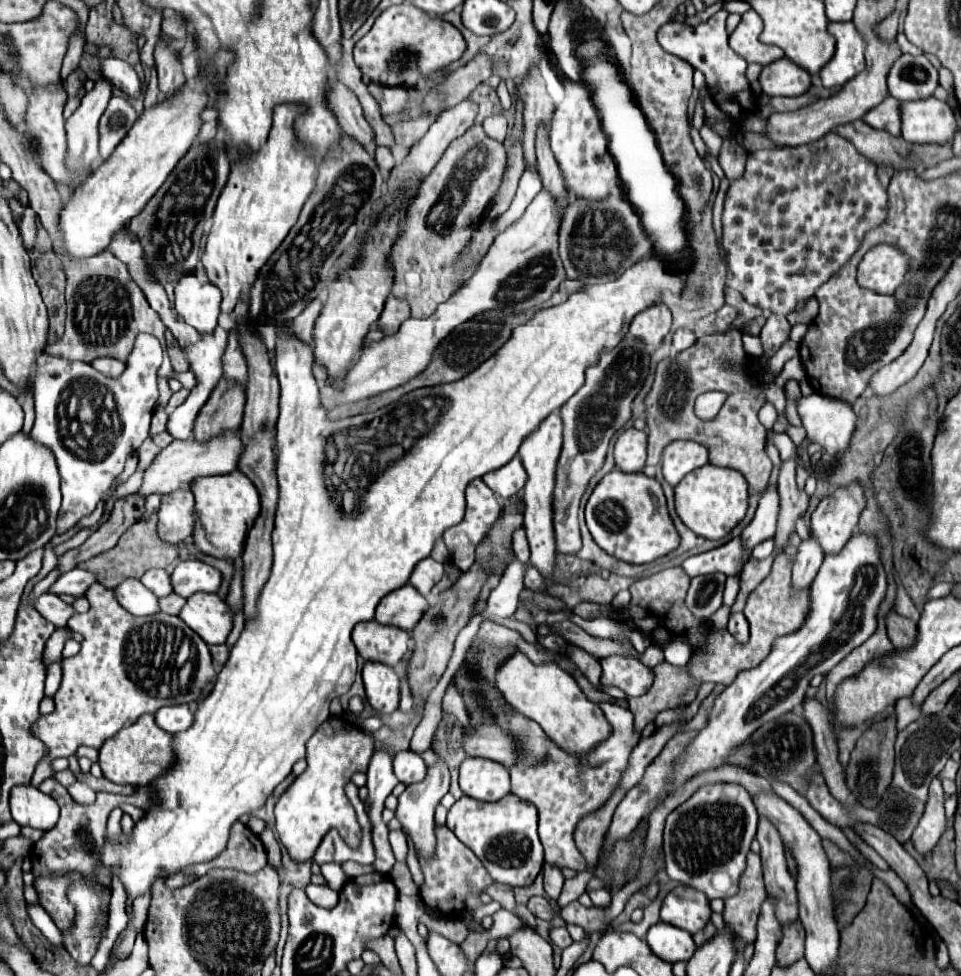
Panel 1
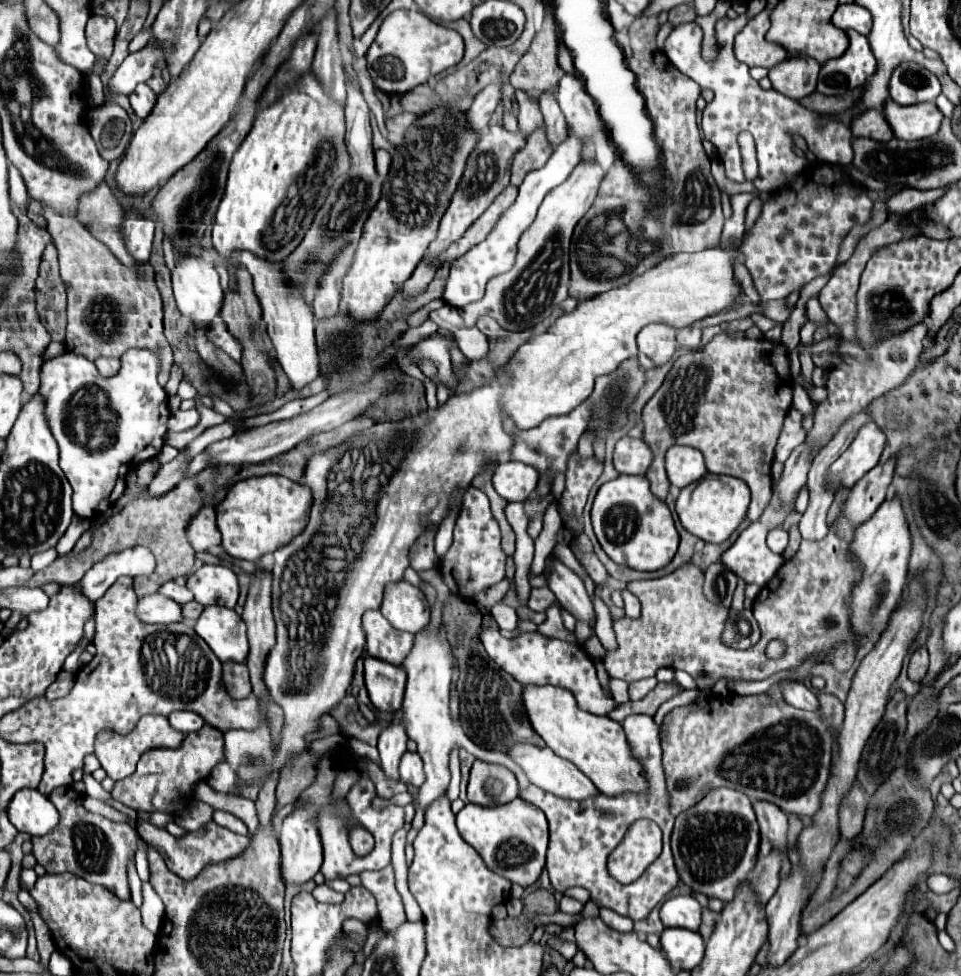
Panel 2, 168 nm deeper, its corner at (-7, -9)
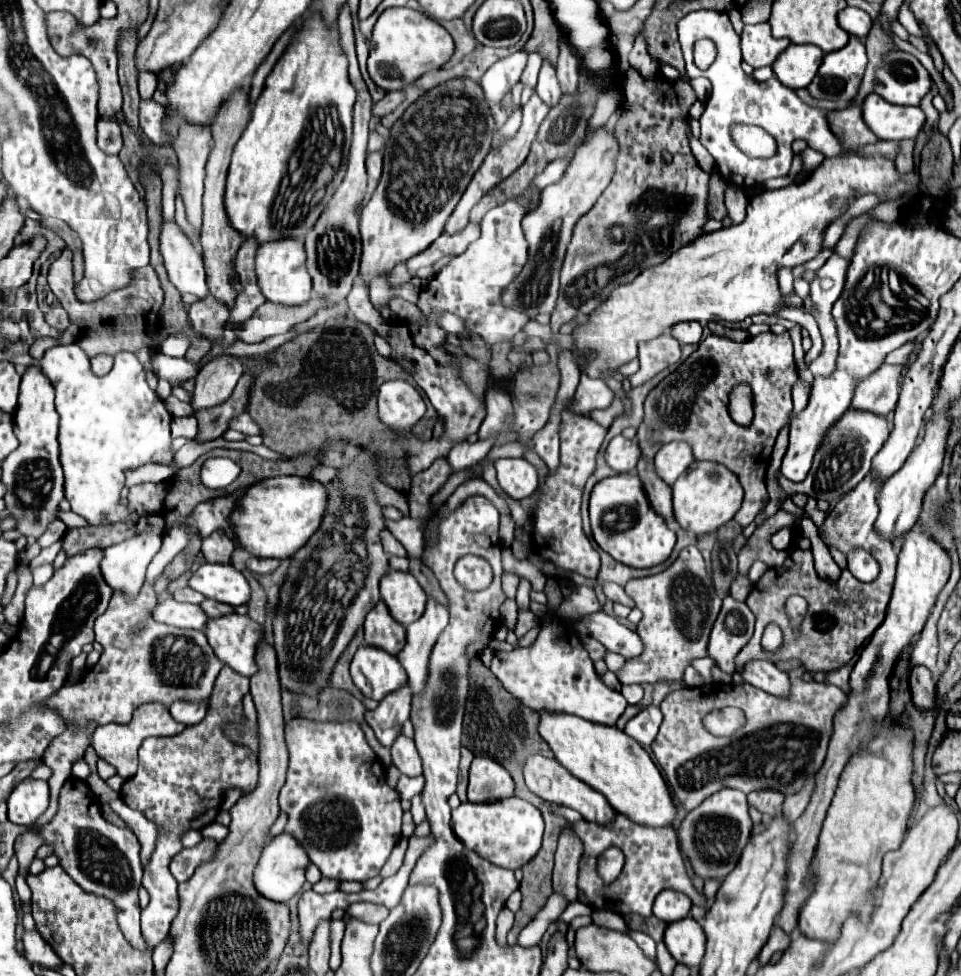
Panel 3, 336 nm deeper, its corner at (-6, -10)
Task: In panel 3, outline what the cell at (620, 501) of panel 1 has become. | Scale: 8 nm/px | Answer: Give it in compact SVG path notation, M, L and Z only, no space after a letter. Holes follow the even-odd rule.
M630 474L604 478L592 488L590 524L596 544L614 560L624 562L632 568L650 568L664 562L676 544L676 534L666 526L664 518L658 516L646 500L640 478Z

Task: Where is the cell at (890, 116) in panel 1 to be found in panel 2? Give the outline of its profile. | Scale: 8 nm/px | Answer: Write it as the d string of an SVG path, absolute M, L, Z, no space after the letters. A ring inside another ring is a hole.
M875 109L859 113L851 123L851 131L855 137L869 137L877 141L887 141L895 137L891 127L887 127L887 119L883 119L883 113Z

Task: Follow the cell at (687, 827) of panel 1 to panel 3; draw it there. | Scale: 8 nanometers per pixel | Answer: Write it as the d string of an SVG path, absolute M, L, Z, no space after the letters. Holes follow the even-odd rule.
M722 788L686 814L686 818L680 822L678 838L698 876L722 880L738 864L738 858L750 838L750 830L752 820L748 814L746 794L740 790Z

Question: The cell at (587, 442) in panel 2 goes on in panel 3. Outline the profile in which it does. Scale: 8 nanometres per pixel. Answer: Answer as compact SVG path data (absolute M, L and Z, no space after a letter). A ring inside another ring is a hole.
M670 332L654 338L654 340L648 340L648 342L640 342L640 346L638 346L640 370L634 376L630 376L630 384L640 386L640 384L648 382L658 372L676 364L680 360L680 354L682 354L680 342L674 340L674 336Z

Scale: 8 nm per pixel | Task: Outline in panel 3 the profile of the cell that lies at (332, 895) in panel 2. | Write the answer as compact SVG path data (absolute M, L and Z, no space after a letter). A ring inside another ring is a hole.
M322 878L322 880L320 880L320 882L316 882L312 888L314 888L316 892L320 892L320 894L326 894L326 892L334 892L334 890L338 890L338 886L340 886L340 882L338 882L338 880Z

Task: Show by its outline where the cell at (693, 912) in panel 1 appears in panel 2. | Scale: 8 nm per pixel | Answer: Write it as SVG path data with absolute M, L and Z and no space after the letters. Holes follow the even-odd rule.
M691 895L671 897L661 907L661 921L665 927L683 927L689 931L697 931L701 925L703 907Z

